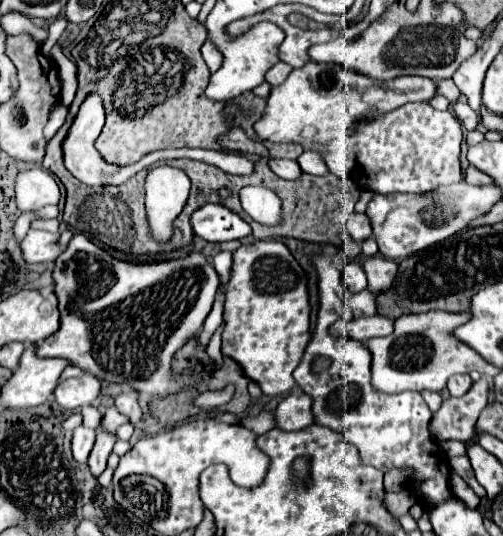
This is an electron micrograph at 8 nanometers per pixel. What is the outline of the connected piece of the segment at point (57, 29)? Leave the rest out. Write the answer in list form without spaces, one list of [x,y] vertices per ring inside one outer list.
[[[66,18],[55,19],[49,27],[49,36],[41,47],[41,52],[46,56],[50,57],[50,50],[57,43],[61,34],[64,32],[65,28],[69,24],[69,21]]]

